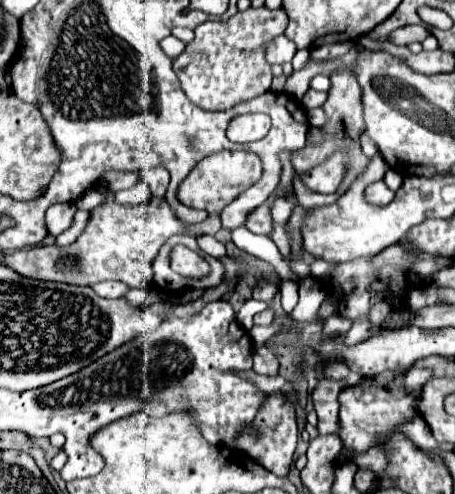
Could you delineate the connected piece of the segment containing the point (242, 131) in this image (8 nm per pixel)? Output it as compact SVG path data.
M244 114L230 122L228 140L236 144L246 144L254 140L262 140L270 130L270 120L262 114Z

